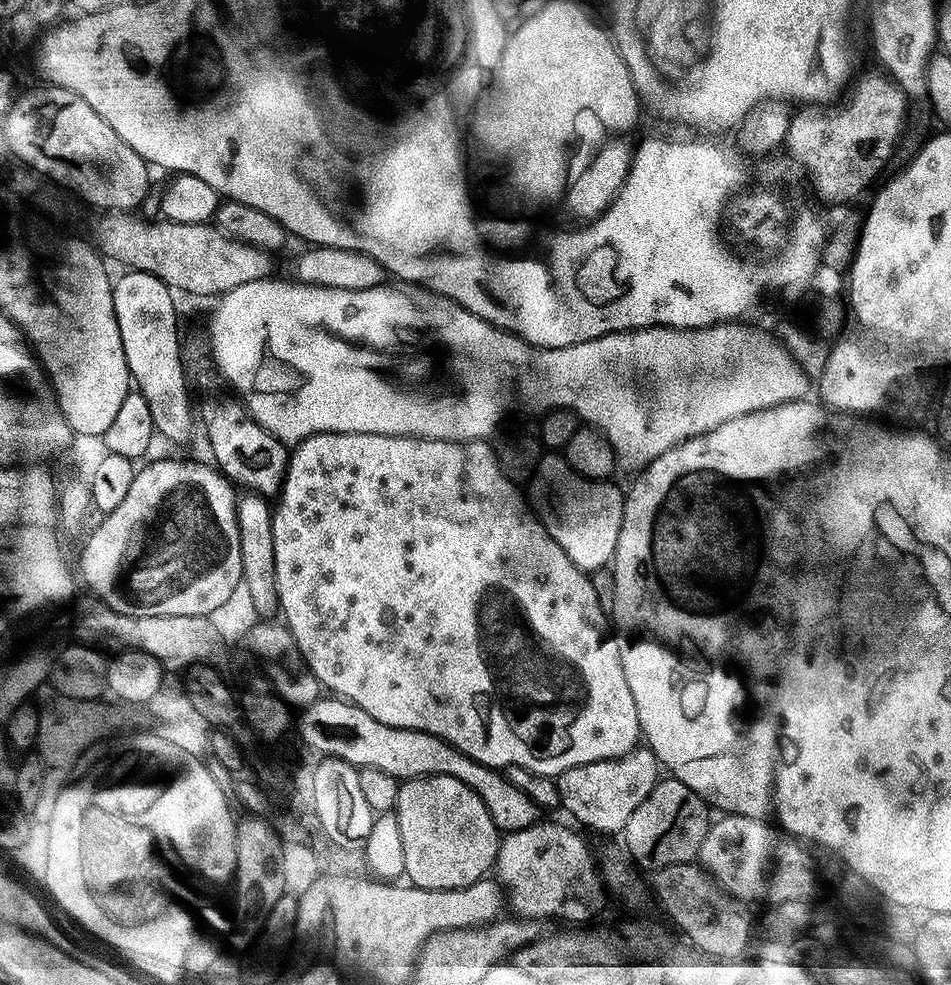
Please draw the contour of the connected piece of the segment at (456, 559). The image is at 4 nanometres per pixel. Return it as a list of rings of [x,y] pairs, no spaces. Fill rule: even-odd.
[[[319,432],[319,433],[318,433],[318,434],[314,434],[314,435],[313,435],[313,436],[308,436],[308,437],[307,437],[307,438],[306,438],[306,439],[305,439],[305,440],[302,440],[302,441],[300,441],[300,443],[299,443],[299,444],[297,444],[297,445],[295,445],[295,447],[293,447],[293,448],[292,448],[292,449],[291,449],[291,452],[290,452],[290,455],[289,455],[289,458],[288,458],[288,469],[287,469],[287,470],[286,470],[286,474],[285,474],[285,475],[284,475],[284,484],[283,484],[283,485],[282,485],[282,486],[281,486],[281,487],[280,487],[280,495],[279,495],[279,497],[278,497],[278,499],[277,499],[277,500],[276,500],[276,501],[275,501],[275,504],[274,504],[274,511],[273,511],[273,513],[272,513],[272,529],[273,529],[273,530],[274,530],[274,578],[275,578],[275,579],[276,579],[276,593],[277,593],[277,594],[278,594],[278,598],[279,598],[279,599],[280,599],[280,607],[279,607],[279,609],[278,609],[278,612],[279,612],[279,615],[280,615],[280,616],[281,616],[281,617],[282,617],[282,620],[283,620],[283,623],[285,623],[285,624],[287,624],[287,626],[288,626],[288,629],[289,629],[289,630],[290,630],[290,634],[291,634],[291,635],[292,635],[292,643],[293,643],[293,645],[294,645],[294,648],[295,648],[295,651],[296,651],[296,652],[297,652],[297,653],[298,653],[298,656],[299,656],[299,659],[300,659],[300,660],[301,660],[301,661],[302,661],[302,663],[303,663],[303,665],[304,665],[304,667],[305,667],[305,668],[307,668],[307,669],[308,669],[308,671],[310,671],[310,672],[312,672],[312,673],[314,673],[314,674],[315,674],[315,675],[316,675],[316,677],[317,677],[317,678],[318,678],[318,682],[319,682],[319,683],[320,683],[320,684],[321,684],[321,686],[323,686],[323,687],[324,687],[324,688],[325,688],[325,689],[327,689],[327,691],[328,691],[328,688],[329,688],[329,690],[330,690],[330,691],[332,691],[332,692],[329,692],[329,693],[332,693],[332,694],[335,694],[335,695],[336,695],[336,696],[337,696],[337,697],[339,697],[339,699],[341,699],[341,700],[343,700],[343,701],[345,701],[345,702],[351,702],[351,703],[353,703],[353,704],[356,704],[356,705],[358,705],[358,706],[359,706],[359,708],[361,708],[361,709],[362,709],[362,710],[366,710],[366,714],[370,714],[370,718],[374,718],[374,719],[375,719],[375,720],[377,720],[377,721],[378,721],[378,722],[382,722],[382,723],[383,723],[383,724],[385,724],[385,725],[386,725],[386,726],[394,726],[394,727],[395,727],[395,728],[409,728],[409,729],[410,729],[410,730],[422,730],[422,731],[423,731],[423,732],[429,732],[429,733],[430,733],[430,734],[434,734],[434,735],[435,735],[435,736],[437,736],[437,737],[438,737],[438,738],[442,738],[442,739],[443,739],[443,740],[444,740],[444,741],[446,741],[446,743],[448,743],[448,744],[452,744],[452,745],[453,745],[453,746],[454,746],[454,747],[455,747],[455,748],[457,748],[457,749],[458,749],[458,750],[460,750],[460,751],[461,751],[461,752],[462,752],[462,754],[466,754],[466,755],[467,755],[467,756],[469,756],[469,757],[470,757],[470,758],[474,758],[474,762],[478,762],[478,763],[479,763],[479,764],[485,764],[485,766],[487,766],[487,767],[488,767],[488,768],[494,768],[494,769],[497,769],[497,770],[503,770],[503,769],[506,769],[506,768],[509,768],[509,767],[510,767],[510,766],[522,766],[522,767],[523,767],[523,768],[525,768],[525,769],[526,769],[526,770],[530,770],[530,771],[531,771],[531,772],[533,772],[533,773],[534,773],[534,774],[542,774],[542,775],[543,775],[543,776],[550,776],[550,777],[553,777],[553,778],[555,778],[555,777],[557,777],[557,776],[559,776],[559,775],[560,775],[560,773],[562,773],[562,772],[565,772],[565,771],[566,771],[566,770],[570,770],[570,769],[571,769],[571,768],[573,768],[573,767],[574,767],[574,766],[578,766],[578,765],[579,765],[579,764],[589,764],[589,763],[590,763],[590,762],[598,762],[598,761],[599,761],[599,760],[613,760],[613,759],[614,759],[614,758],[618,758],[618,757],[619,757],[619,756],[625,756],[625,755],[626,755],[626,753],[628,753],[628,752],[630,752],[630,751],[632,751],[632,749],[633,749],[633,748],[635,748],[635,747],[637,747],[637,744],[638,744],[638,741],[639,741],[639,740],[640,740],[640,739],[641,739],[641,736],[642,736],[642,733],[641,733],[641,730],[640,730],[640,723],[639,723],[639,722],[638,722],[638,706],[634,706],[634,694],[630,694],[630,686],[626,686],[626,674],[625,674],[625,673],[624,673],[624,671],[622,671],[622,658],[621,658],[621,657],[620,657],[620,645],[619,645],[619,643],[617,643],[617,641],[616,641],[616,640],[615,640],[615,639],[614,639],[614,636],[613,636],[613,633],[612,633],[612,632],[611,632],[611,631],[610,631],[610,620],[609,620],[609,617],[608,617],[608,616],[607,616],[607,615],[606,615],[606,608],[605,608],[605,605],[604,605],[604,608],[603,608],[603,606],[602,606],[602,605],[600,605],[600,596],[599,596],[599,594],[598,594],[598,593],[596,593],[596,588],[595,588],[595,586],[594,586],[594,585],[592,585],[592,580],[593,580],[593,577],[592,577],[592,576],[591,576],[591,575],[589,575],[589,573],[587,573],[587,572],[584,572],[584,571],[582,571],[582,570],[581,570],[581,569],[580,569],[580,568],[578,568],[578,567],[576,567],[576,566],[574,566],[574,564],[573,564],[573,563],[572,563],[572,562],[570,562],[570,558],[566,558],[566,552],[565,552],[565,551],[564,551],[564,550],[562,550],[562,546],[558,546],[558,542],[554,542],[554,538],[550,538],[550,534],[549,534],[549,533],[548,533],[548,532],[547,532],[547,531],[546,531],[546,530],[545,530],[545,529],[544,529],[544,523],[542,523],[542,521],[540,521],[540,520],[539,520],[539,518],[537,518],[537,517],[536,517],[536,516],[535,516],[535,515],[533,515],[533,513],[532,513],[532,512],[531,512],[531,511],[530,511],[530,508],[529,508],[529,505],[528,505],[528,504],[527,504],[527,503],[526,503],[526,500],[525,500],[525,504],[526,504],[526,505],[524,505],[524,500],[523,500],[523,498],[522,498],[522,497],[520,497],[520,492],[519,492],[519,490],[518,490],[518,489],[516,489],[516,488],[519,488],[519,487],[517,487],[517,485],[516,485],[516,484],[515,484],[515,483],[514,483],[514,482],[513,482],[513,481],[512,481],[512,480],[511,480],[511,478],[510,478],[510,477],[509,477],[509,476],[505,476],[505,474],[504,474],[504,472],[503,472],[503,471],[502,471],[502,469],[501,469],[501,468],[500,468],[500,457],[499,457],[499,455],[498,455],[498,452],[497,452],[497,449],[496,449],[496,448],[495,448],[495,447],[493,447],[493,448],[491,448],[491,446],[490,446],[490,445],[488,445],[488,443],[489,443],[489,441],[488,441],[488,440],[487,440],[487,439],[482,439],[482,440],[466,440],[466,441],[463,441],[463,440],[427,440],[427,439],[426,439],[426,438],[418,438],[418,437],[417,437],[417,436],[379,436],[379,435],[378,435],[378,434],[358,434],[358,433],[357,433],[357,432]]]

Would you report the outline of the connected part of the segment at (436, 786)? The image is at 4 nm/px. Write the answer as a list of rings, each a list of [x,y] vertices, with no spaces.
[[[421,776],[414,780],[406,780],[401,783],[400,793],[396,799],[395,806],[396,821],[398,822],[398,830],[402,834],[402,854],[404,855],[404,870],[407,879],[412,879],[414,883],[425,890],[446,890],[447,888],[465,888],[470,886],[476,880],[483,880],[489,875],[490,869],[496,863],[496,851],[500,848],[502,833],[500,829],[494,826],[494,818],[490,818],[490,810],[486,810],[486,806],[482,802],[482,798],[478,798],[478,794],[474,794],[474,790],[470,790],[470,786],[466,786],[462,782],[458,782],[458,778],[450,778],[449,776]]]

